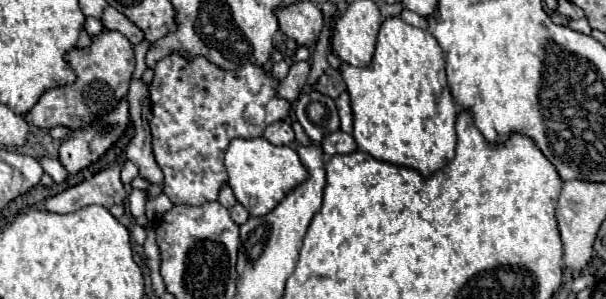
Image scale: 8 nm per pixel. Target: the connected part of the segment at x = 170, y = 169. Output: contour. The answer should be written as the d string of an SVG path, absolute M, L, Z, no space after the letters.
M167 55L155 67L153 83L149 85L151 97L151 133L153 133L153 155L157 165L165 175L165 195L173 205L201 205L207 201L217 201L219 189L227 183L227 171L223 165L223 155L233 137L261 137L265 127L283 121L289 115L291 103L277 97L279 81L271 71L259 65L247 63L235 71L221 71L215 63L205 57L185 59L181 55Z

